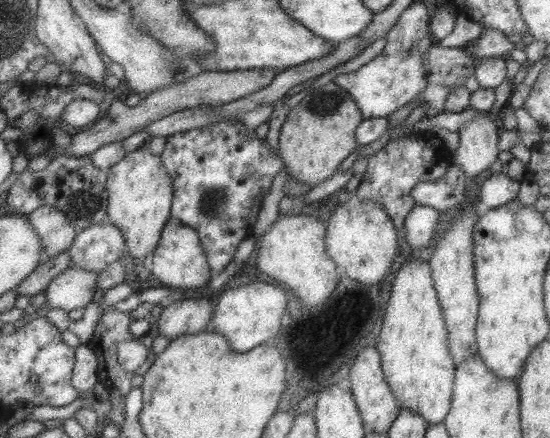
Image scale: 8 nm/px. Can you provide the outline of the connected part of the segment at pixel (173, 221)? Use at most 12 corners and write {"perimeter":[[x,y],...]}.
{"perimeter":[[171,216],[153,253],[157,284],[187,291],[213,271],[195,229]]}

